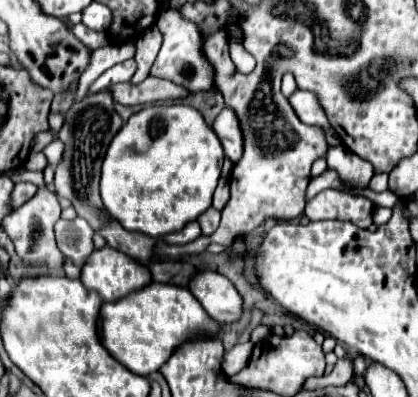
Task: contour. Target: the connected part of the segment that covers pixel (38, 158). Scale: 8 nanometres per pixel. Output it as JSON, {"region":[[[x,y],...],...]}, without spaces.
{"region":[[[34,153],[26,161],[26,169],[30,169],[30,171],[44,171],[46,165],[48,165],[48,159],[44,153]]]}

